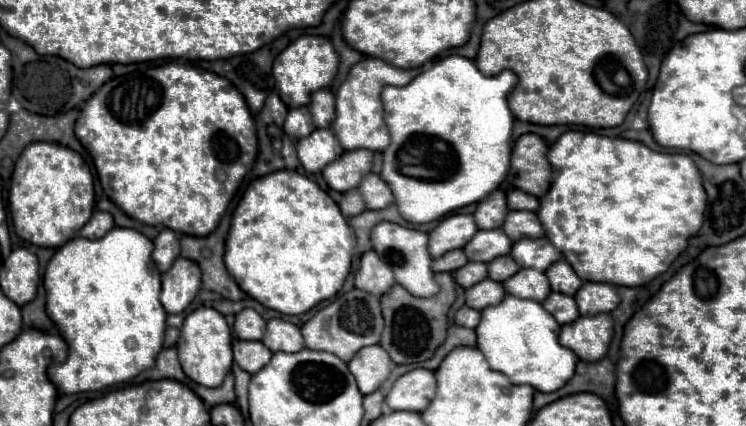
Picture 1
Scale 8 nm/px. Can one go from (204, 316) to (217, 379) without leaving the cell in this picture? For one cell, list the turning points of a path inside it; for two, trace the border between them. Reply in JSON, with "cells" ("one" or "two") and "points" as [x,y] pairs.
{"cells":"one","points":[[190,338],[200,342],[209,359],[213,379]]}

